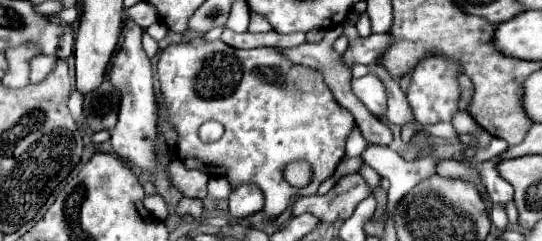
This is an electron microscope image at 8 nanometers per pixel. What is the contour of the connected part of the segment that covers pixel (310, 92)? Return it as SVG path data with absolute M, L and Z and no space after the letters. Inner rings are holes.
M194 39L190 43L168 45L158 59L158 79L164 95L164 103L172 115L172 124L178 129L178 157L188 169L202 169L208 175L222 175L230 185L254 183L262 189L266 197L266 215L278 217L288 209L288 199L292 195L314 195L322 181L326 181L340 159L344 157L344 145L350 129L354 127L354 117L338 105L332 97L324 75L318 69L306 65L294 65L286 57L280 57L276 49L234 49L224 45L220 39L204 43ZM204 121L220 121L224 125L224 135L216 143L202 143L198 137L198 127ZM292 161L306 161L312 167L312 181L306 187L292 187L284 179L284 169Z

